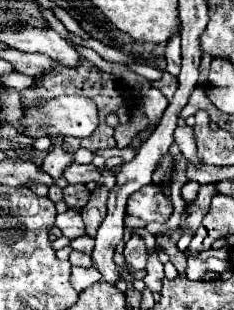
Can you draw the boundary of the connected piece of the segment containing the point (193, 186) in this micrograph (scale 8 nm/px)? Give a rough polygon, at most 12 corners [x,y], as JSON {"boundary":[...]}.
{"boundary":[[189,181],[181,187],[181,197],[185,203],[197,199],[199,183]]}

